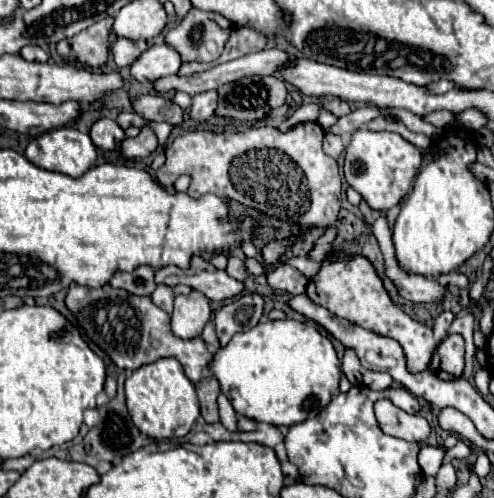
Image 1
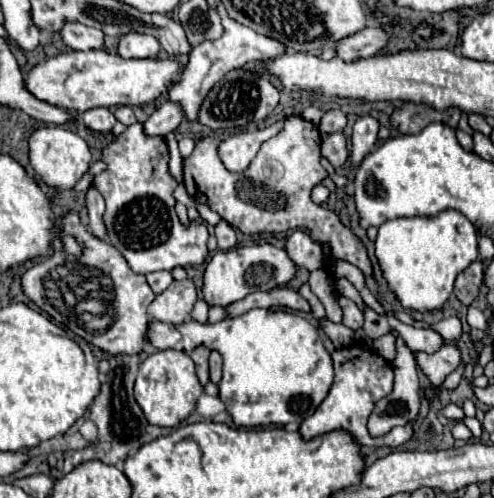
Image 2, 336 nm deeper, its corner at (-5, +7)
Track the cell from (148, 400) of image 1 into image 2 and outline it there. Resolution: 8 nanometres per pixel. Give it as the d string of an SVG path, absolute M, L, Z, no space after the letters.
M164 349L148 355L140 365L140 373L134 385L134 397L142 407L146 419L152 425L160 427L176 427L180 421L184 421L192 413L202 391L204 389L196 377L194 361L190 355L174 349Z

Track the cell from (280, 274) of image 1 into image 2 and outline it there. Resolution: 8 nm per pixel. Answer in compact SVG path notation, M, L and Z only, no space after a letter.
M296 229L286 239L286 251L298 267L304 267L308 271L322 267L322 247L306 231Z

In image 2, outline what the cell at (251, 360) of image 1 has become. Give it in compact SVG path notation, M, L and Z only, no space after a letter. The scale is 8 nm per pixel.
M250 309L248 313L224 319L214 325L202 325L198 321L184 321L182 325L170 325L160 321L150 321L146 331L146 343L156 349L176 349L190 353L198 345L206 345L208 349L218 349L224 367L222 367L222 379L218 383L218 397L226 405L226 411L230 413L232 421L238 427L266 427L266 425L286 425L292 421L302 421L310 417L318 405L324 401L326 393L330 391L334 369L332 369L332 357L324 349L322 339L318 335L318 329L302 319L296 313L284 313L284 311L270 311L270 309Z

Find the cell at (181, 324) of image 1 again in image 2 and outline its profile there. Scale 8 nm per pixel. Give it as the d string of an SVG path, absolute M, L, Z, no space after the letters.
M190 279L172 281L172 285L154 297L148 305L148 315L162 323L184 323L190 317L190 311L196 303L196 287Z

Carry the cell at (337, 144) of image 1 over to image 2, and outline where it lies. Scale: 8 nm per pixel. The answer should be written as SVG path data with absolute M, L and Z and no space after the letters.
M340 131L328 135L322 141L322 157L326 157L334 169L340 169L344 165L344 161L348 159L348 151L346 151L346 139Z

